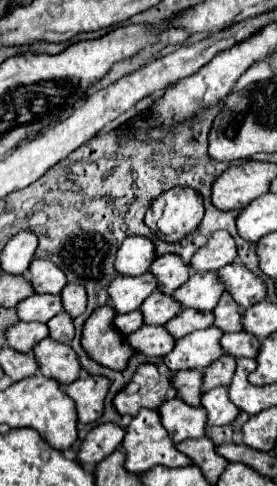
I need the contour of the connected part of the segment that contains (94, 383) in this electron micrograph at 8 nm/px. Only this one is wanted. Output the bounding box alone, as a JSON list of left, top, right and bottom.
[66,376,110,424]

